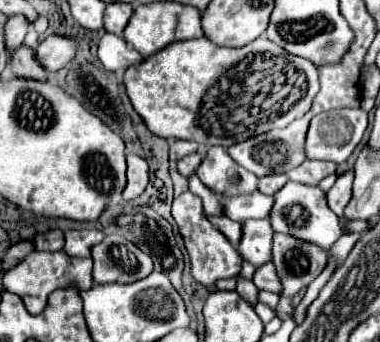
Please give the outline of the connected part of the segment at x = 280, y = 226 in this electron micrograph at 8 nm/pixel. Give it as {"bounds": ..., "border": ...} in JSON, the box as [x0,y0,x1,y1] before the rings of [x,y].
{"bounds":[269,181,343,257],"border":[[[287,181],[287,185],[283,185],[283,189],[279,189],[279,193],[275,193],[273,197],[275,197],[275,205],[271,207],[271,217],[269,217],[273,231],[315,243],[329,257],[331,247],[343,235],[343,229],[341,229],[339,217],[327,207],[325,193],[319,187],[309,187],[303,183]]]}

